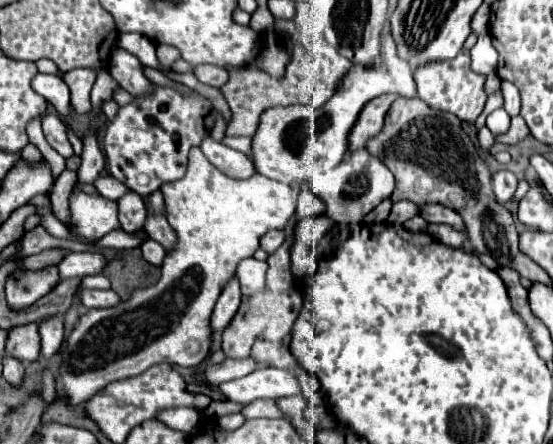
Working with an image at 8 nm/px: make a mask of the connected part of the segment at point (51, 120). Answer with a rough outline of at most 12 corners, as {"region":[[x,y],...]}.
{"region":[[57,113],[43,117],[47,143],[61,155],[71,157],[67,127]]}

